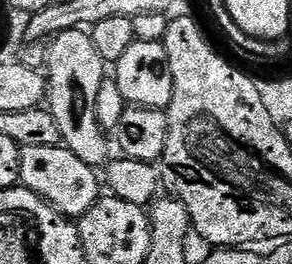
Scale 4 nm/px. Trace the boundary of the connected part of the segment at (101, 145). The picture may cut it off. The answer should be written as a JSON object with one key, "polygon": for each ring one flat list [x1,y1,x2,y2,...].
{"polygon":[[89,31,59,32,57,36,53,37,48,44,44,75,48,81,45,103,50,109,52,118,56,118,56,126,60,126,60,134,65,147,69,148,72,154,85,163,90,164,95,170,101,169,112,156,110,144,106,141,107,129,100,126,96,114,96,98,99,97,102,80,107,79,108,65,105,60,100,58,100,53,97,52]]}

